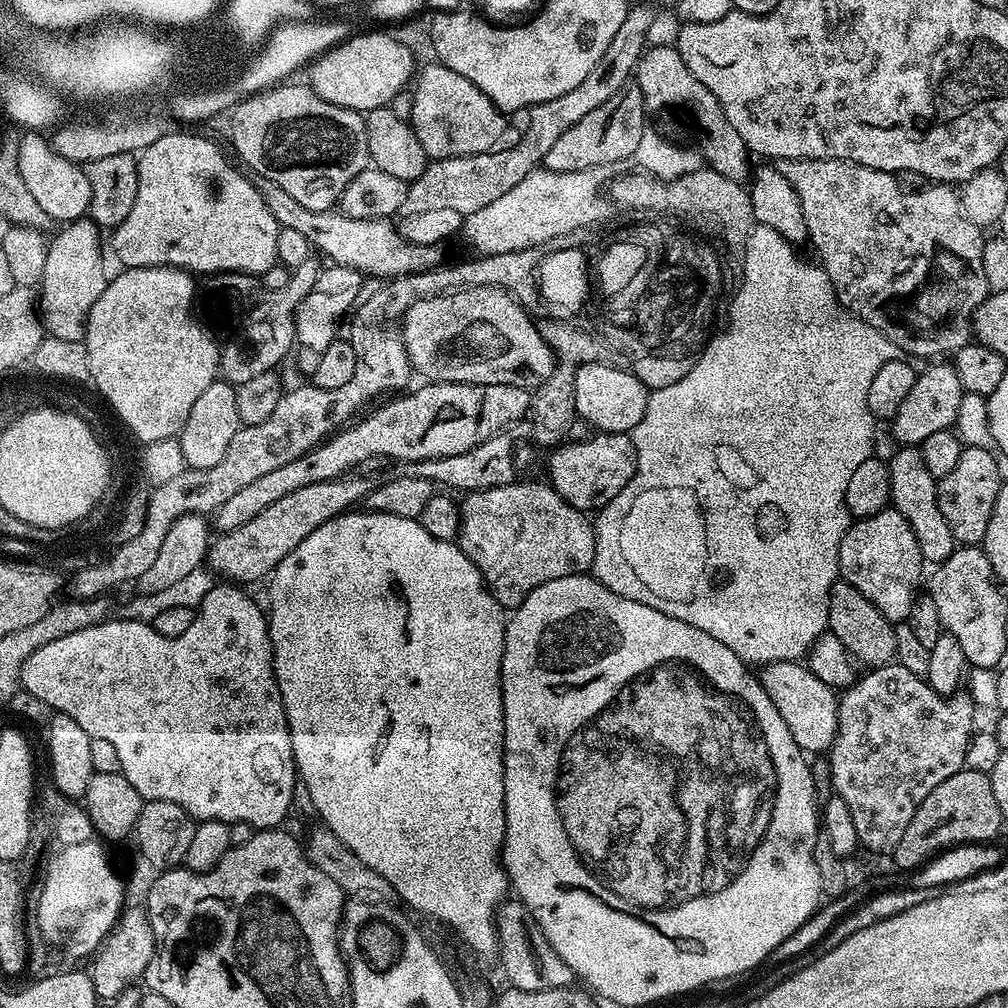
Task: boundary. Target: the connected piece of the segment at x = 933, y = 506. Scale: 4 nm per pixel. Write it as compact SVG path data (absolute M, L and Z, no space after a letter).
M904 446L899 449L893 460L888 464L888 477L890 478L890 490L892 498L891 507L902 514L902 518L906 518L906 522L910 526L910 530L914 530L914 538L918 542L918 550L920 551L920 559L925 565L935 566L946 562L946 558L950 558L950 554L957 548L956 539L952 536L950 526L946 526L946 518L942 518L942 510L938 506L938 480L930 474L930 470L926 468L926 462L923 455L915 447Z

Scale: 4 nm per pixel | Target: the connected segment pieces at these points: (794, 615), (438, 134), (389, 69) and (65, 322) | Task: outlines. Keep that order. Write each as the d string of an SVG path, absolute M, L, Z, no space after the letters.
M756 224L753 227L752 232L748 235L748 244L744 248L744 255L742 257L744 277L740 280L740 289L737 290L736 297L732 300L732 309L728 312L728 329L721 336L716 336L713 340L711 337L707 341L706 347L695 357L692 369L689 370L684 378L678 382L674 382L674 386L655 389L649 395L648 405L644 411L642 422L638 422L638 426L633 428L630 433L632 445L636 447L636 473L630 478L628 485L608 505L599 509L598 517L600 516L600 521L597 519L594 524L596 529L596 561L592 564L591 571L594 573L595 579L605 584L609 590L618 593L620 596L630 598L634 602L642 602L662 614L678 618L682 622L686 622L690 626L694 626L714 638L718 638L718 642L730 646L730 650L737 652L741 660L752 666L763 666L765 664L773 664L774 662L782 662L783 660L799 661L801 658L807 657L808 653L812 651L812 643L819 636L823 635L828 628L828 595L833 584L838 579L840 570L840 543L850 527L850 517L848 515L848 507L846 506L846 485L850 482L850 474L858 466L862 466L862 462L866 462L873 455L872 443L876 440L878 421L873 416L868 405L870 382L874 382L872 364L880 364L880 356L891 360L893 356L901 353L899 352L900 348L898 345L892 345L892 340L888 337L888 334L885 334L873 323L869 323L867 319L861 318L859 320L859 315L853 314L840 304L839 298L832 288L832 280L828 277L828 271L824 267L819 263L807 264L792 248L795 247L786 238L782 238L782 234L778 230L774 230L765 224Z
M433 62L426 65L421 72L419 69L410 95L410 123L429 158L445 160L447 156L490 152L501 143L500 135L504 132L505 113L501 112L486 94L482 94L482 90L478 90L474 82L462 78L462 74L450 70L446 65Z
M384 32L352 34L343 43L312 60L310 87L326 102L367 114L375 108L388 106L413 83L412 58L414 52L396 40L395 35L388 33L387 36Z
M81 218L65 223L64 228L56 237L51 237L46 254L46 270L38 285L38 308L42 313L42 324L47 335L54 338L83 341L88 327L88 315L98 302L102 290L108 285L109 277L104 276L104 256L100 253L101 229L92 223L91 219Z

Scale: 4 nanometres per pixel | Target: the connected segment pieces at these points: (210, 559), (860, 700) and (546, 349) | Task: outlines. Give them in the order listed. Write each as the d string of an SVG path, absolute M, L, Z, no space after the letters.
M345 474L333 480L314 482L310 486L302 486L302 490L286 494L286 498L278 498L274 506L266 506L262 514L254 514L246 526L238 526L238 530L217 535L207 552L207 563L217 573L225 572L228 575L225 577L236 582L267 577L280 565L282 558L286 558L286 554L290 554L298 542L310 538L318 526L359 505L356 504L359 500L361 503L372 493L374 480L368 476L354 475Z
M889 662L865 672L868 673L865 676L863 673L855 684L843 689L838 700L838 730L830 749L831 791L846 802L850 818L854 818L859 847L888 854L898 846L902 834L906 834L910 818L914 818L930 790L934 790L934 786L942 786L946 778L958 774L965 767L968 744L974 735L972 723L976 720L978 709L967 691L939 696L921 677L915 676L899 662Z
M481 287L479 292L468 288L467 295L455 299L426 298L409 306L402 321L402 339L413 369L429 381L455 384L520 384L527 376L533 376L536 382L546 379L554 369L552 345L540 337L541 329L528 324L510 296L507 288Z

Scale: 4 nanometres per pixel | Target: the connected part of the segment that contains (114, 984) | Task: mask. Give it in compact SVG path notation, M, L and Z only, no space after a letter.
M125 907L111 932L90 957L90 975L97 997L101 1001L111 1002L118 994L122 994L122 990L133 987L143 977L155 953L156 939L151 916L143 907Z

